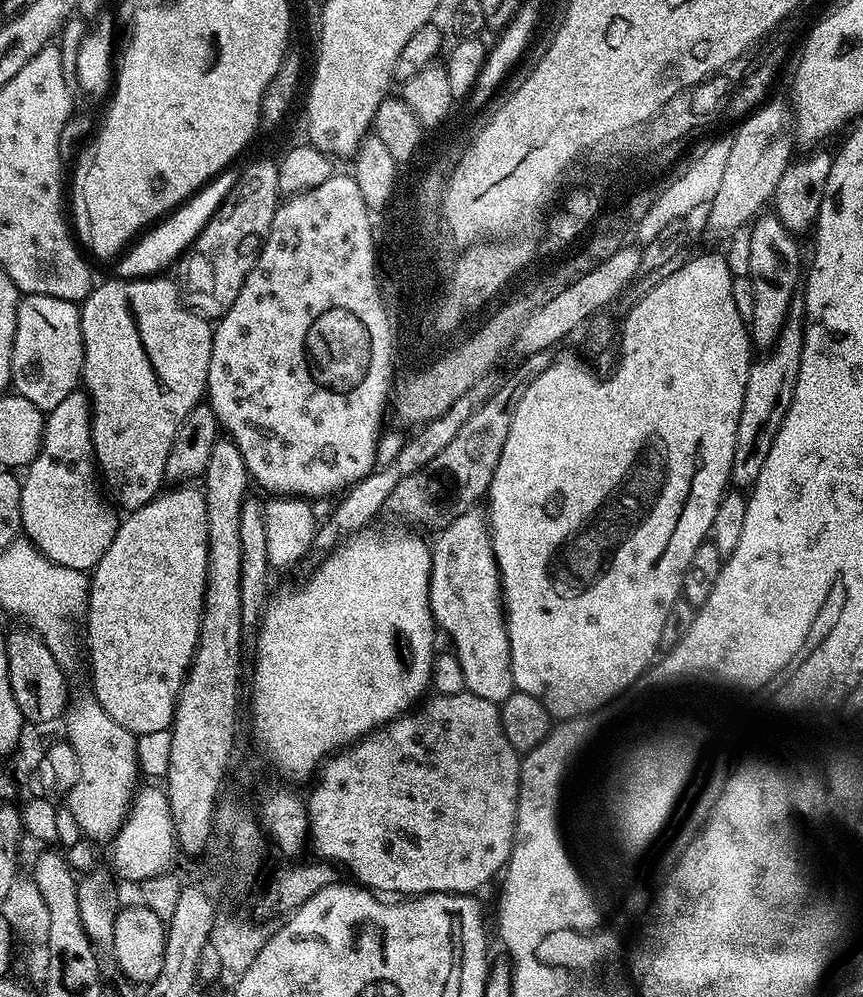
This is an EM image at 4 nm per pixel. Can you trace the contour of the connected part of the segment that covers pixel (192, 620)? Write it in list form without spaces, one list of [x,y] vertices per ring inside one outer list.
[[[172,486],[161,491],[141,508],[133,508],[127,513],[128,516],[119,521],[113,541],[109,549],[102,554],[95,568],[90,572],[90,583],[88,585],[88,660],[92,663],[92,688],[91,695],[96,701],[118,722],[118,726],[126,726],[132,735],[140,737],[144,734],[151,734],[154,731],[166,731],[171,729],[172,720],[175,717],[176,700],[182,690],[184,679],[187,677],[188,668],[198,646],[200,637],[200,623],[204,613],[204,591],[206,590],[206,578],[208,577],[208,522],[206,520],[206,502],[203,491],[196,486]]]

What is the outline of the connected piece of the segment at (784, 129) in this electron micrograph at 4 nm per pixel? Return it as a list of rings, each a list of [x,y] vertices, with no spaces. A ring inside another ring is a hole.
[[[769,99],[761,103],[751,114],[739,121],[740,129],[730,136],[730,159],[726,162],[726,171],[722,177],[722,186],[714,194],[711,204],[707,205],[708,232],[714,239],[723,241],[732,233],[745,227],[761,215],[764,203],[776,195],[778,178],[782,170],[793,159],[794,117],[787,103]]]

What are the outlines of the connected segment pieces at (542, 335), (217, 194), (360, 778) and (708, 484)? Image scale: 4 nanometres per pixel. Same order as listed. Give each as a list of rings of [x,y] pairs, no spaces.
[[[620,247],[614,254],[610,254],[610,258],[606,258],[606,262],[602,262],[602,266],[594,266],[590,274],[582,274],[578,282],[566,286],[566,290],[562,290],[558,298],[550,298],[546,306],[531,312],[518,330],[514,341],[515,350],[522,352],[521,354],[529,354],[540,349],[551,349],[552,344],[558,343],[559,340],[567,341],[575,327],[590,321],[597,312],[607,309],[607,304],[631,282],[636,272],[641,271],[641,255],[639,247]]]
[[[234,166],[226,168],[216,177],[213,177],[195,195],[189,197],[167,216],[151,225],[120,257],[116,262],[115,275],[119,279],[137,280],[148,279],[164,271],[168,266],[173,267],[187,251],[189,245],[196,240],[198,234],[206,226],[216,212],[218,206],[225,200],[226,194],[233,189],[240,177],[239,169]]]
[[[467,690],[449,696],[436,694],[431,698],[433,700],[425,699],[423,703],[405,712],[404,715],[396,717],[388,724],[381,724],[367,736],[360,737],[355,744],[349,744],[348,747],[339,749],[329,756],[320,765],[311,781],[312,793],[306,796],[307,835],[310,837],[311,851],[313,848],[319,859],[328,860],[346,872],[348,868],[349,874],[352,875],[349,877],[355,883],[377,894],[400,892],[396,894],[411,898],[425,896],[431,892],[453,892],[463,896],[479,893],[479,888],[488,883],[492,875],[495,872],[497,875],[507,864],[508,856],[512,852],[512,842],[516,839],[516,799],[520,789],[521,757],[516,748],[510,746],[502,730],[499,707]]]
[[[704,252],[693,260],[692,257],[685,259],[684,265],[674,270],[674,274],[660,278],[629,310],[628,317],[622,320],[622,331],[618,336],[620,365],[609,380],[588,376],[587,366],[576,356],[557,355],[548,369],[542,370],[529,381],[525,392],[517,400],[510,432],[486,495],[488,533],[492,535],[492,549],[500,571],[504,621],[510,642],[510,674],[515,691],[530,694],[530,698],[538,698],[549,717],[557,721],[586,716],[609,703],[631,688],[632,681],[638,679],[657,659],[668,615],[676,599],[679,601],[682,596],[682,574],[686,574],[686,565],[694,550],[698,550],[698,546],[705,543],[711,533],[714,514],[718,514],[720,500],[729,491],[738,414],[742,414],[746,378],[754,359],[749,325],[742,314],[738,314],[738,306],[734,306],[732,278],[727,255]]]

